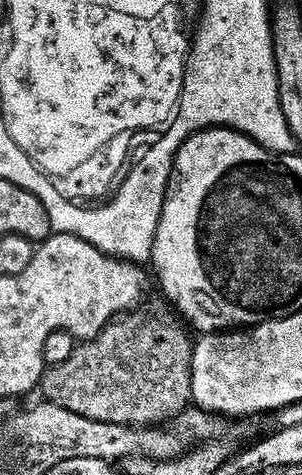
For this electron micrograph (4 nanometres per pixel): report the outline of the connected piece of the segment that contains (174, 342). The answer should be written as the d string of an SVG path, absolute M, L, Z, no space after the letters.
M131 310L115 316L95 336L75 343L64 362L47 367L40 381L41 395L56 406L64 406L64 410L72 410L72 414L131 426L158 422L154 420L165 412L188 404L191 333L166 312L136 313Z

